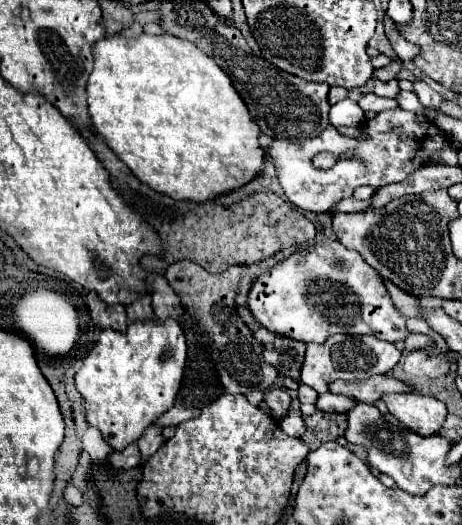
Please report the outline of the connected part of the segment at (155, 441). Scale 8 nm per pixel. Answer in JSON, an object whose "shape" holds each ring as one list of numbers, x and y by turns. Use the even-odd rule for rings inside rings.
{"shape":[[150,425,144,435,140,437,138,441,138,447,140,447,140,453,142,453,142,461,140,461,140,467,144,467,144,463,148,461,148,457,152,457,164,443,164,437,162,437,162,429,156,427,156,425]]}

